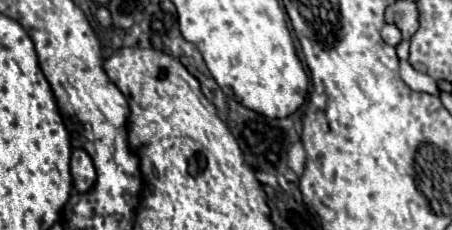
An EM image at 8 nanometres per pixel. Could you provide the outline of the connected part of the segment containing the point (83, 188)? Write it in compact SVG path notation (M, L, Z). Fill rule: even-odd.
M82 148L72 150L70 172L72 172L72 178L74 178L74 188L78 192L88 192L96 182L96 170L94 170L92 158Z

